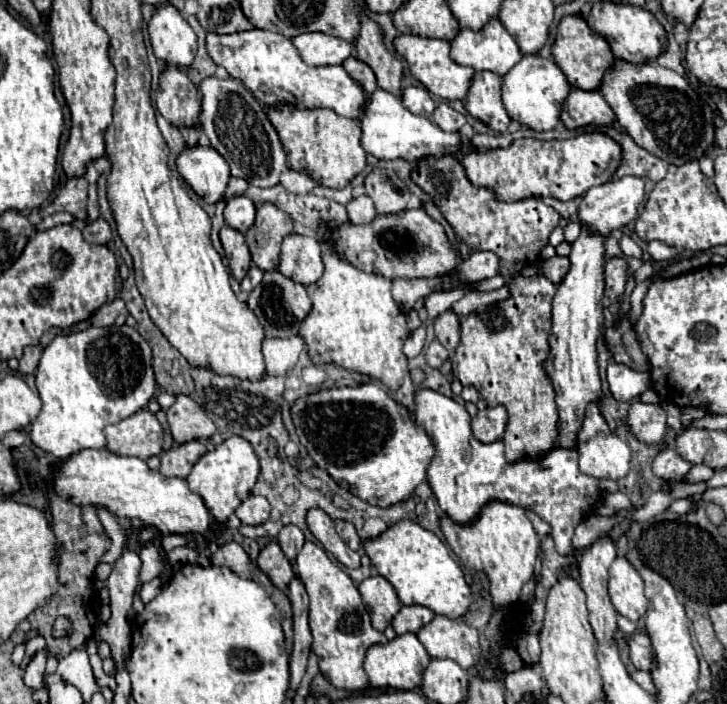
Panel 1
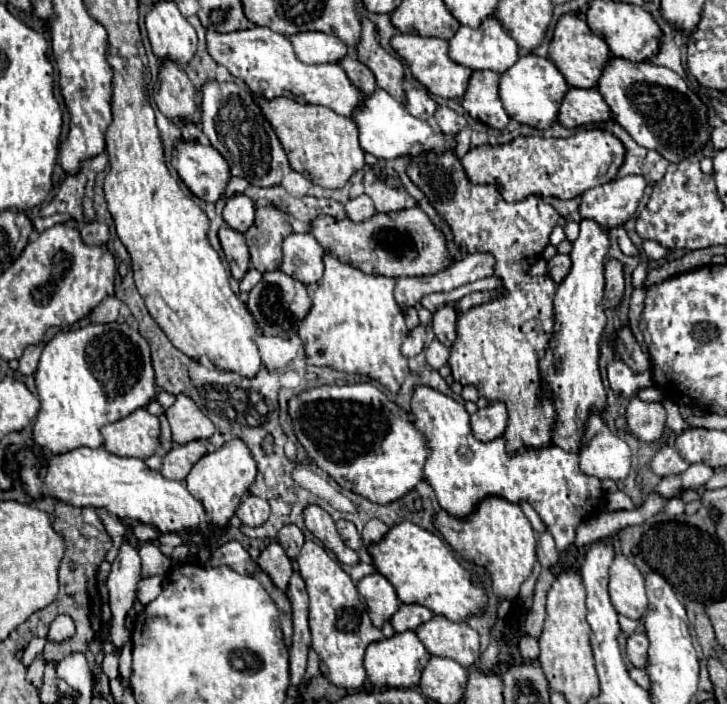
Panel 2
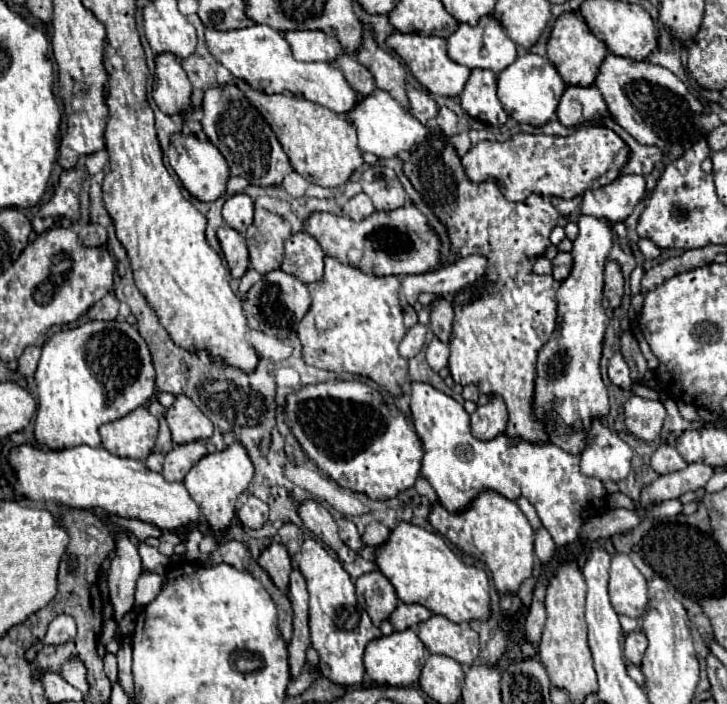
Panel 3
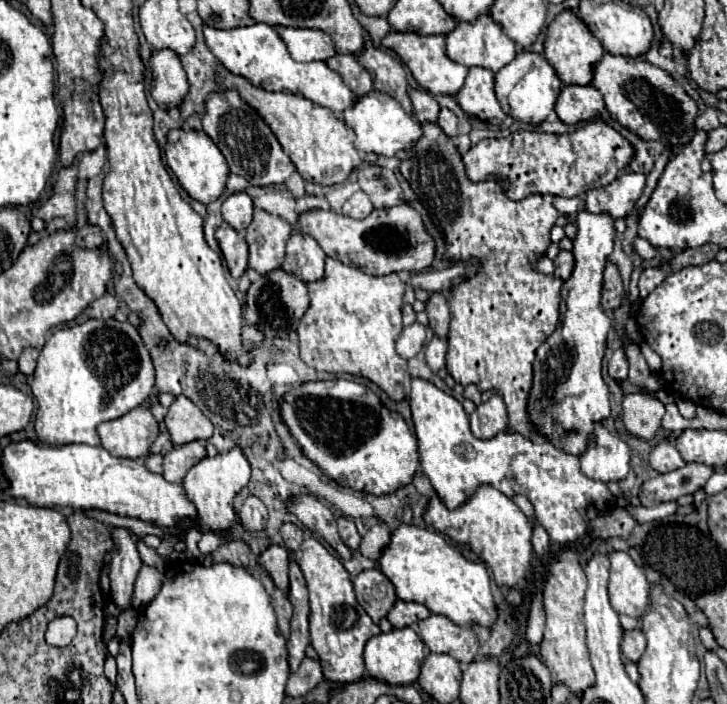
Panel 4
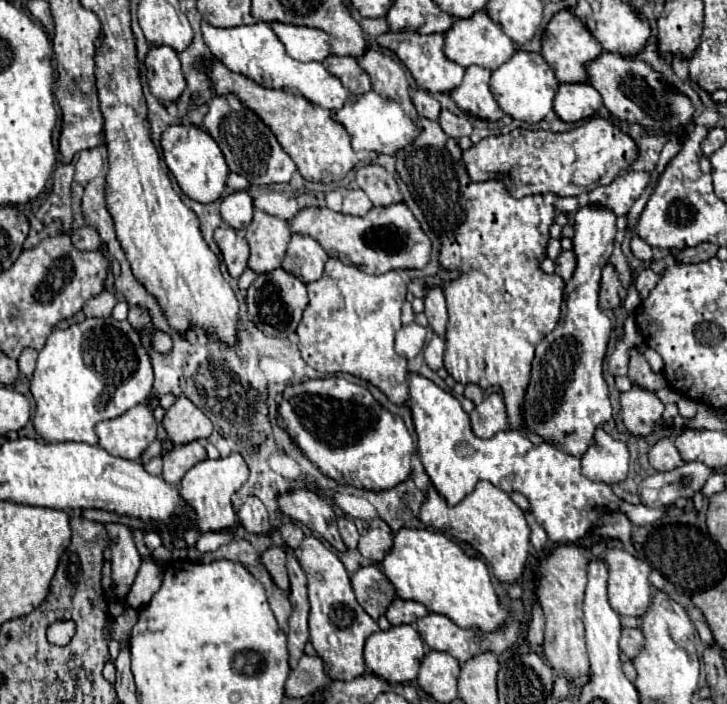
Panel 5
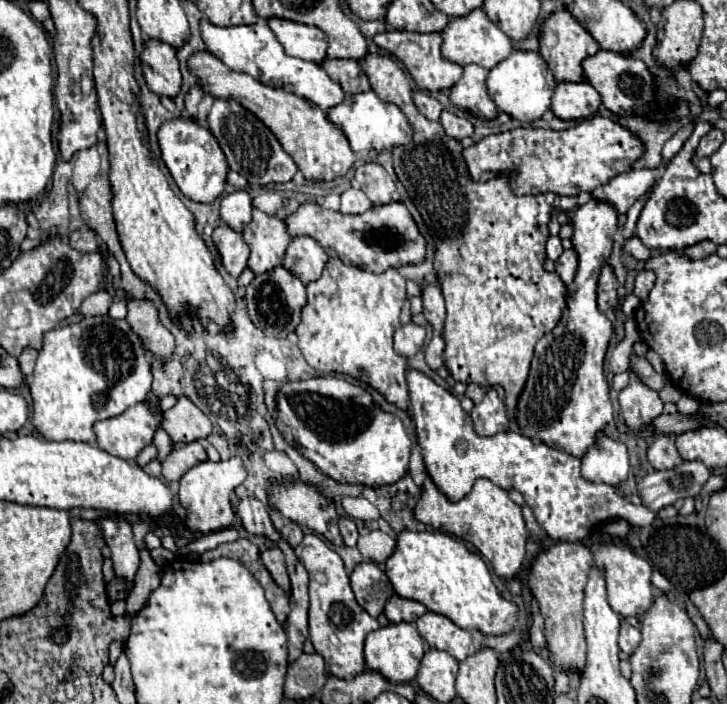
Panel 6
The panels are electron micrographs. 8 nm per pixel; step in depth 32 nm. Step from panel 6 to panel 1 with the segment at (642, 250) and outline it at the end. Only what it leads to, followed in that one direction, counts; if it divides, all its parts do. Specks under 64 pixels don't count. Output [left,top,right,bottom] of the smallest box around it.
[646,240,678,262]

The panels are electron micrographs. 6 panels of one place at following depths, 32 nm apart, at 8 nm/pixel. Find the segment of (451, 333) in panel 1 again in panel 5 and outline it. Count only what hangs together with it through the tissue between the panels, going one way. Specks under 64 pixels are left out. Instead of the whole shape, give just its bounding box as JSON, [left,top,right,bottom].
[424,286,448,338]

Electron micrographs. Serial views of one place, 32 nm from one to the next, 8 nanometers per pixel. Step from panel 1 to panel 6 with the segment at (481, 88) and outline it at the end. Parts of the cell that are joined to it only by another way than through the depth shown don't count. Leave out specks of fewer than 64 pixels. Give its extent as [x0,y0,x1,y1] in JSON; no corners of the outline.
[448,64,498,120]

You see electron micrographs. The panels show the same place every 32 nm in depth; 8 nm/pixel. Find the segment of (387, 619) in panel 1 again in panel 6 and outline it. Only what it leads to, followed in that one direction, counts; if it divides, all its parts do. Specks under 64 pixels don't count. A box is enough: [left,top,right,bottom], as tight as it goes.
[350,562,394,618]

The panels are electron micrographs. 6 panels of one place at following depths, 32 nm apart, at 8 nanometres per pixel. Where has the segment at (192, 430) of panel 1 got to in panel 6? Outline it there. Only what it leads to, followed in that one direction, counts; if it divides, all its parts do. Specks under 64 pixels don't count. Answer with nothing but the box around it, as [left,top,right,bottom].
[160,396,212,444]

